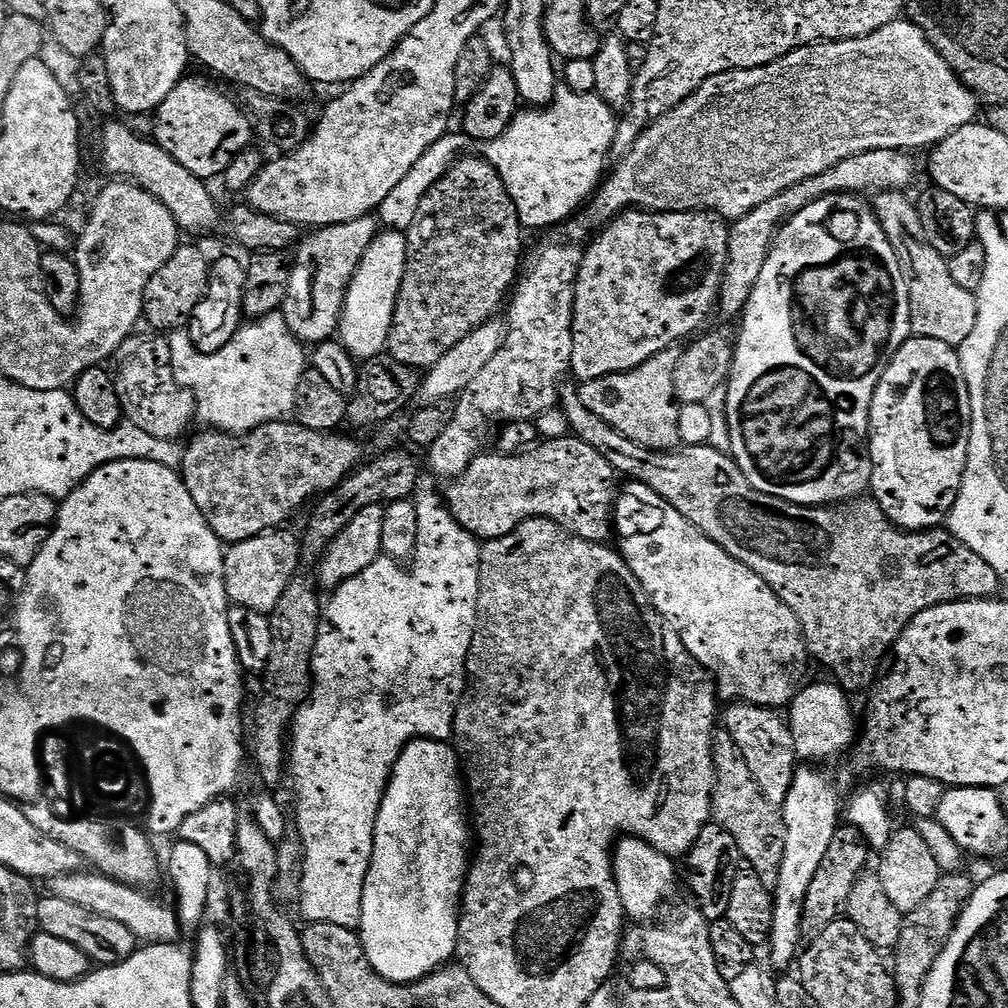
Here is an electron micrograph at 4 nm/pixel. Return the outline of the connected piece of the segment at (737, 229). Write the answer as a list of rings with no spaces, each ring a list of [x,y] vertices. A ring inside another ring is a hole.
[[[870,150],[854,154],[850,158],[842,158],[842,162],[838,162],[830,170],[822,170],[822,174],[814,174],[814,178],[802,178],[802,182],[782,190],[782,194],[766,198],[762,206],[754,206],[750,214],[731,221],[728,230],[728,255],[723,261],[724,277],[720,280],[719,311],[721,308],[726,315],[736,317],[743,313],[744,307],[750,302],[750,294],[754,294],[754,286],[760,284],[762,266],[767,265],[766,258],[772,249],[772,241],[796,213],[836,192],[875,194],[908,190],[916,180],[916,164],[908,156],[911,155],[904,150]]]

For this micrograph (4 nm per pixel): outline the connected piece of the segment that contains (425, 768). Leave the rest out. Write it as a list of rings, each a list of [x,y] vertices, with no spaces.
[[[411,740],[402,750],[398,762],[394,766],[392,776],[388,779],[388,788],[378,810],[376,829],[374,830],[374,850],[370,870],[366,874],[366,882],[362,890],[362,906],[360,907],[360,926],[358,935],[364,944],[364,953],[373,970],[383,980],[392,980],[395,984],[409,984],[428,976],[438,968],[445,967],[456,956],[456,939],[458,938],[458,915],[464,895],[464,882],[470,867],[470,820],[466,815],[466,788],[462,783],[460,757],[455,747],[442,740]]]

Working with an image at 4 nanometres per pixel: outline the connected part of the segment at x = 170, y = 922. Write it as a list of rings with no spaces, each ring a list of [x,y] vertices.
[[[81,870],[54,877],[50,881],[51,895],[66,898],[66,902],[86,906],[86,910],[94,910],[94,914],[102,914],[114,922],[119,922],[122,926],[126,926],[126,930],[130,930],[130,934],[136,936],[137,941],[148,944],[170,944],[181,939],[180,918],[171,907],[168,909],[166,905],[159,904],[152,897],[146,896],[146,892],[139,888],[131,888],[129,884],[112,880],[109,876],[87,871]]]

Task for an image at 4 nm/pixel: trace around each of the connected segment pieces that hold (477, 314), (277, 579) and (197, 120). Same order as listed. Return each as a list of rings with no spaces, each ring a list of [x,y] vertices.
[[[461,155],[422,198],[406,233],[406,270],[394,306],[387,355],[417,370],[433,368],[462,338],[497,315],[518,280],[524,236],[518,210],[494,166],[483,155]]]
[[[288,530],[263,532],[261,536],[246,538],[231,545],[224,554],[224,581],[229,601],[237,608],[271,614],[278,606],[278,598],[298,574],[301,537]]]
[[[185,75],[166,94],[166,98],[155,109],[156,133],[154,139],[157,144],[170,154],[190,174],[200,180],[212,182],[212,179],[223,177],[226,166],[234,162],[238,153],[244,152],[254,140],[252,124],[247,114],[235,99],[232,100],[220,88],[207,84],[200,76]]]

